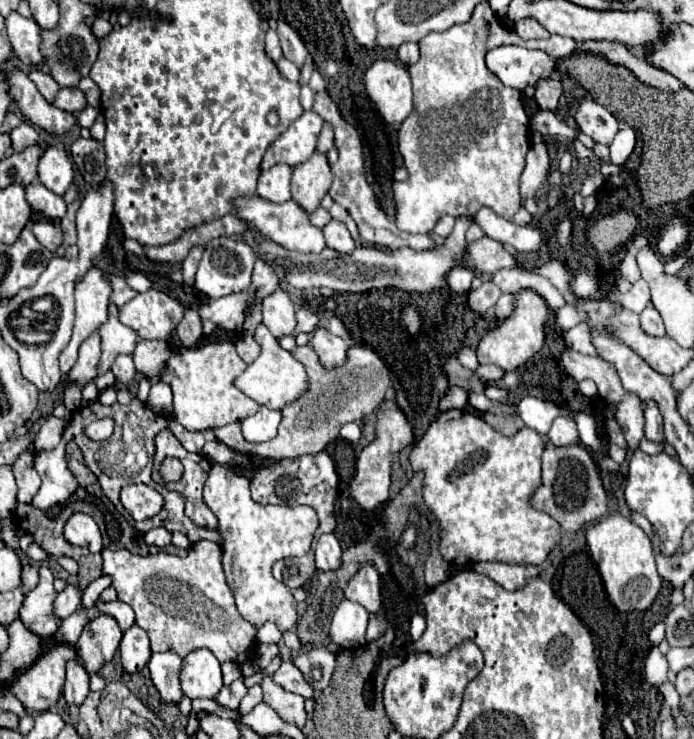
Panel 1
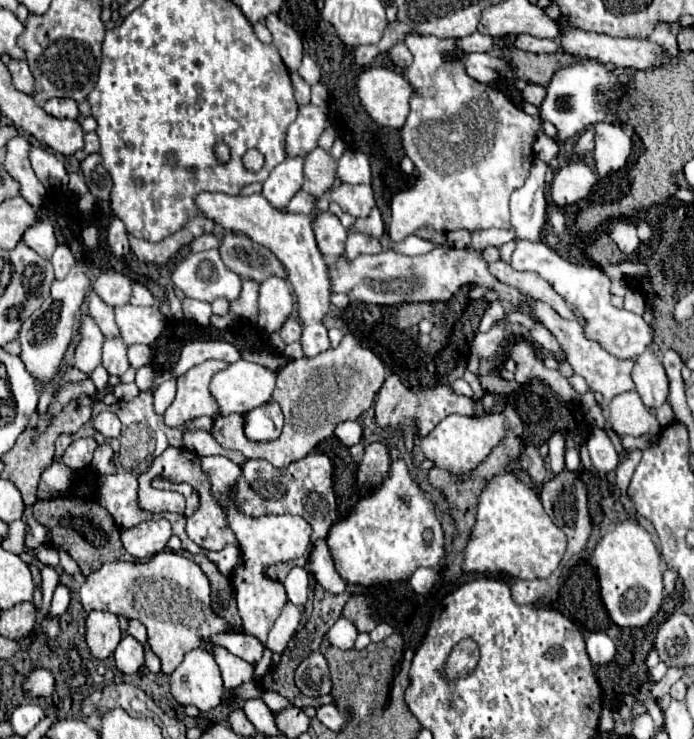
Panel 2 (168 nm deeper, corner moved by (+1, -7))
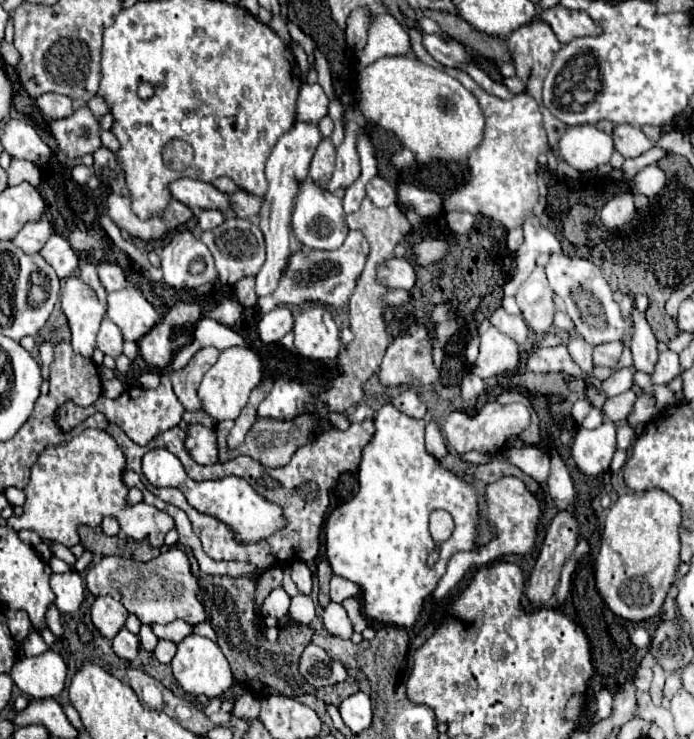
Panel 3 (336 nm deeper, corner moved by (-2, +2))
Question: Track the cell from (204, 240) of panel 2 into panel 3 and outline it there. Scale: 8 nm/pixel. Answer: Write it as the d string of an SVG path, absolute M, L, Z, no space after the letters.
M201 211L201 215L199 215L199 229L201 231L211 231L213 227L217 227L217 225L221 225L223 223L223 213L221 211Z

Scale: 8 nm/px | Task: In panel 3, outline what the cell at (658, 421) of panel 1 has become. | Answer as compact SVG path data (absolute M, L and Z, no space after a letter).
M631 311L633 315L633 341L631 341L631 353L633 353L633 367L637 371L643 371L647 375L653 375L659 351L657 351L657 337L653 335L647 319L639 311Z

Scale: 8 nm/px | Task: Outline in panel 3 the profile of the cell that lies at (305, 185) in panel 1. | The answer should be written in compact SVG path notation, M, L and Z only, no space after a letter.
M329 137L321 139L321 143L319 143L319 147L317 147L315 155L313 155L313 161L311 161L309 179L315 181L315 183L321 183L321 181L331 179L335 155L337 155L337 149L335 149L335 145L331 143L331 139L329 139Z

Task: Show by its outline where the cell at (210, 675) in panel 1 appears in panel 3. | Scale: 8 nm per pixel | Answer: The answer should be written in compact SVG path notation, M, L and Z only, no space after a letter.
M189 635L177 645L177 653L171 661L171 667L173 667L173 675L175 675L177 683L183 687L183 691L187 691L191 695L203 693L209 699L213 699L213 697L219 697L225 689L229 689L233 685L231 667L227 663L225 655L221 653L219 645L213 643L211 639L205 639L199 635Z

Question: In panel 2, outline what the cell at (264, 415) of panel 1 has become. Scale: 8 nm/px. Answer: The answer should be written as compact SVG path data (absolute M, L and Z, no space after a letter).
M266 402L246 414L244 434L248 440L254 440L254 442L270 442L280 436L282 424L284 424L284 418L282 418L280 406L276 402Z

